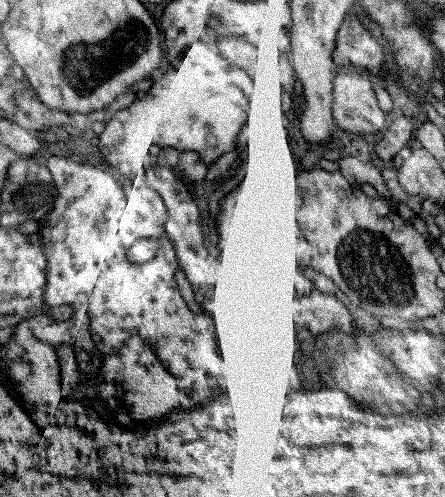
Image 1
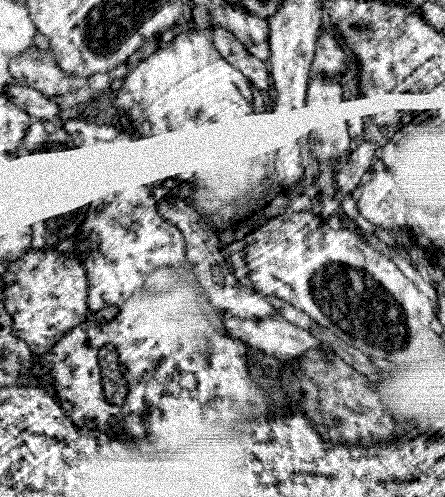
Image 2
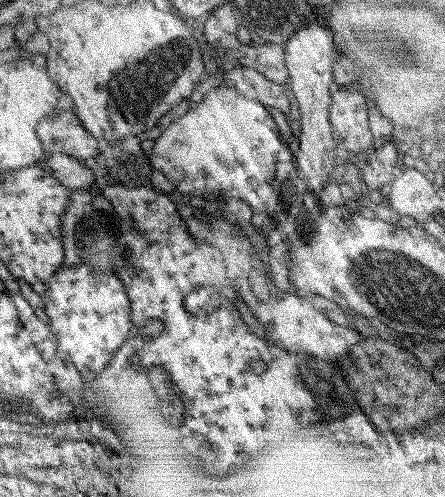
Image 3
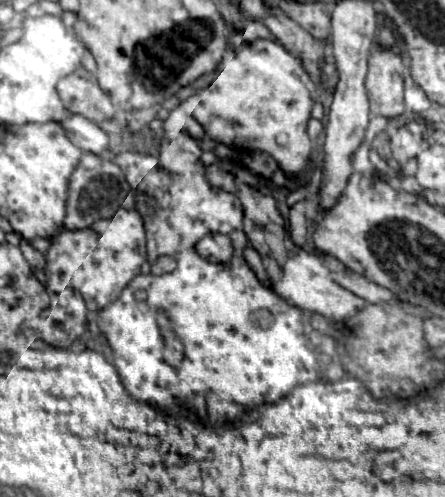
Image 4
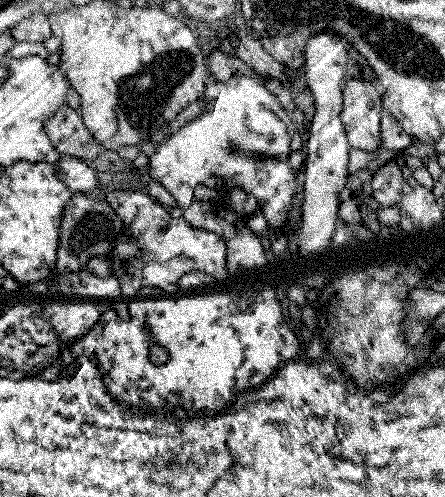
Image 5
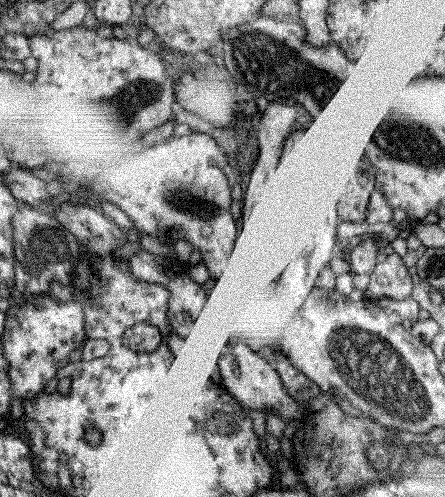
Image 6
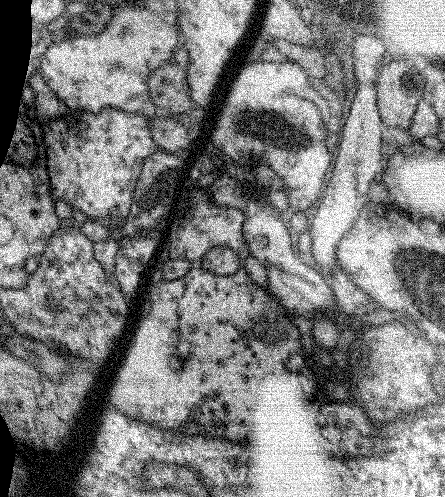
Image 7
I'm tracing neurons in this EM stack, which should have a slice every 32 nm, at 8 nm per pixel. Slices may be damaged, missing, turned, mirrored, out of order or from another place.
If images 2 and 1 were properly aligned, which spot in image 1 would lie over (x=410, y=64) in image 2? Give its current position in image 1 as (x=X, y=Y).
(x=440, y=58)

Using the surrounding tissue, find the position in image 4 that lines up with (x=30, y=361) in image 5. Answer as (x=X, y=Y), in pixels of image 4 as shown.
(x=58, y=331)

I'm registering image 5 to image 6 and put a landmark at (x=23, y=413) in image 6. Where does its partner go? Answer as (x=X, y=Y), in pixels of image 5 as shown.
(x=75, y=358)

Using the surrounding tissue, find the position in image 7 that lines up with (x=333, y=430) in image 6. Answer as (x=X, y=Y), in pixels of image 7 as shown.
(x=395, y=349)

